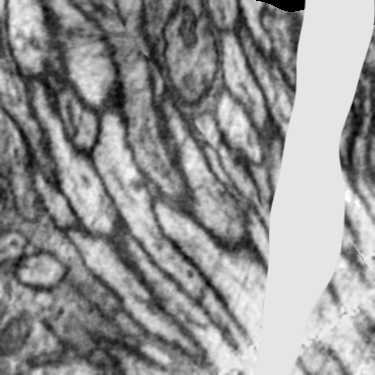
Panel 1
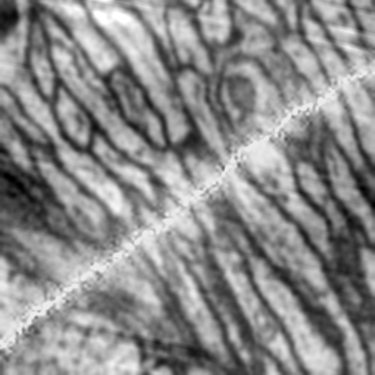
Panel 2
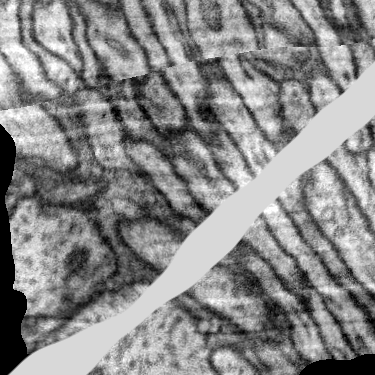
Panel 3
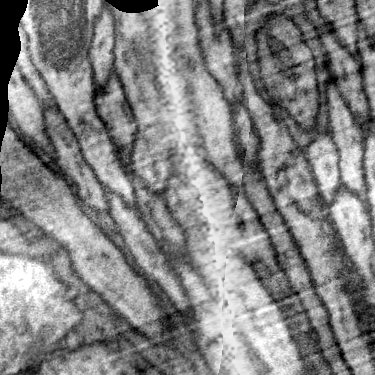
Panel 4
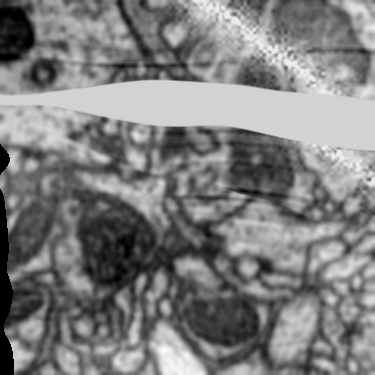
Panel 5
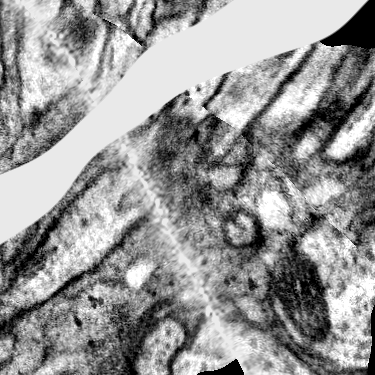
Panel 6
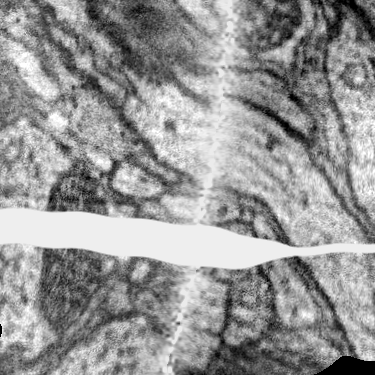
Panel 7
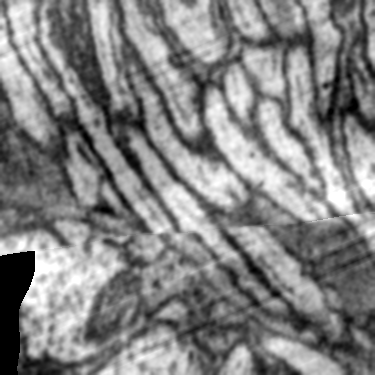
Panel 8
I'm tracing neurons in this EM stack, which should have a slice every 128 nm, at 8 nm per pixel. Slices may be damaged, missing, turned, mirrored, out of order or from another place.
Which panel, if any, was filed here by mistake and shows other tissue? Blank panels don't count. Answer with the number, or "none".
5

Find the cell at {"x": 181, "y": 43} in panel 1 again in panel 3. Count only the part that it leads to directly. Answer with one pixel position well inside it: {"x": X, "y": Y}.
{"x": 215, "y": 18}

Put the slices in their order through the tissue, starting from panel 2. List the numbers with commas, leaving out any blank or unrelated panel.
2, 4, 3, 1, 8, 6, 7

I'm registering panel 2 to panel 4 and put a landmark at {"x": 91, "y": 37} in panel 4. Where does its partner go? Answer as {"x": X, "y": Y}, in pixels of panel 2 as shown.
{"x": 19, "y": 15}

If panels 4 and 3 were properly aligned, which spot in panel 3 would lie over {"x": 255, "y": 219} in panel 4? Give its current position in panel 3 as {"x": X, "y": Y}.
{"x": 304, "y": 218}

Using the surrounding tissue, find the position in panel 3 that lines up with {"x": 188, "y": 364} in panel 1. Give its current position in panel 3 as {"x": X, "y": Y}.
{"x": 259, "y": 295}

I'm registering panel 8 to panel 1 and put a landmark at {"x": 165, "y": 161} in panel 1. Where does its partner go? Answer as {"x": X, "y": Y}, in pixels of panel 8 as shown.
{"x": 187, "y": 127}

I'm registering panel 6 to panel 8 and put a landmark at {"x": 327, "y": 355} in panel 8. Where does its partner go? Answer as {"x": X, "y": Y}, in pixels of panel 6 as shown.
{"x": 80, "y": 337}

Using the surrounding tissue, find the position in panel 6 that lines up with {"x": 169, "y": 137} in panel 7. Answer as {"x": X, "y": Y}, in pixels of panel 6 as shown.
{"x": 185, "y": 175}

